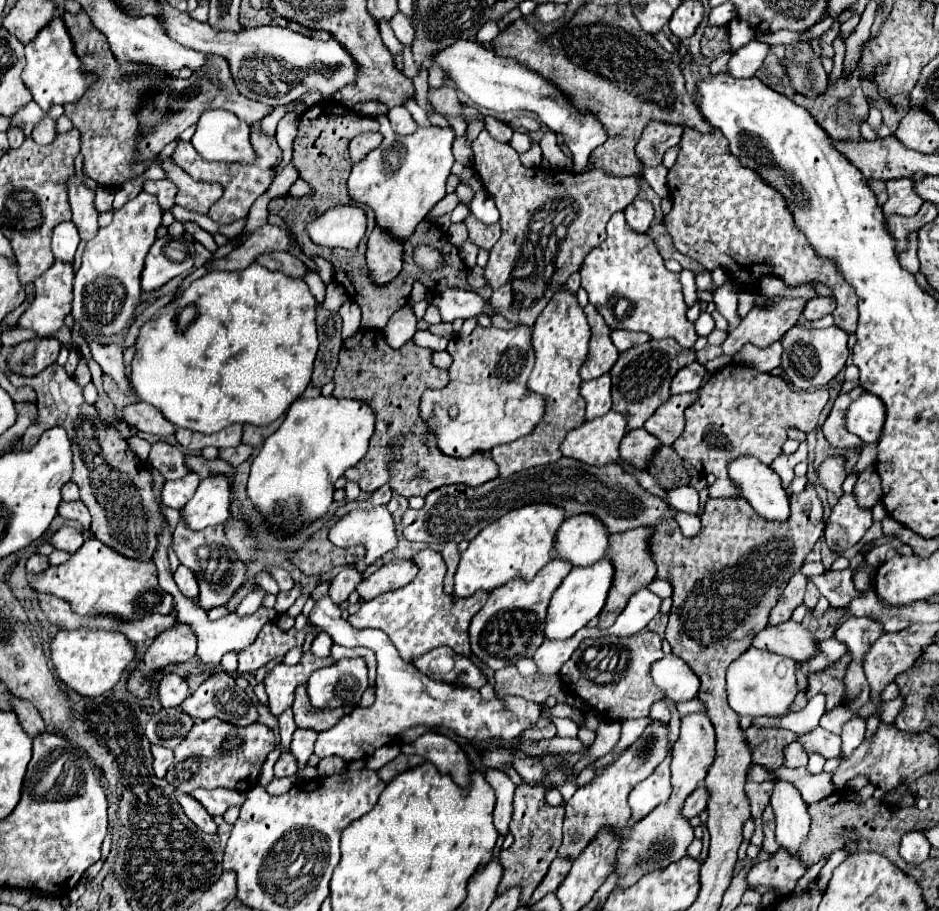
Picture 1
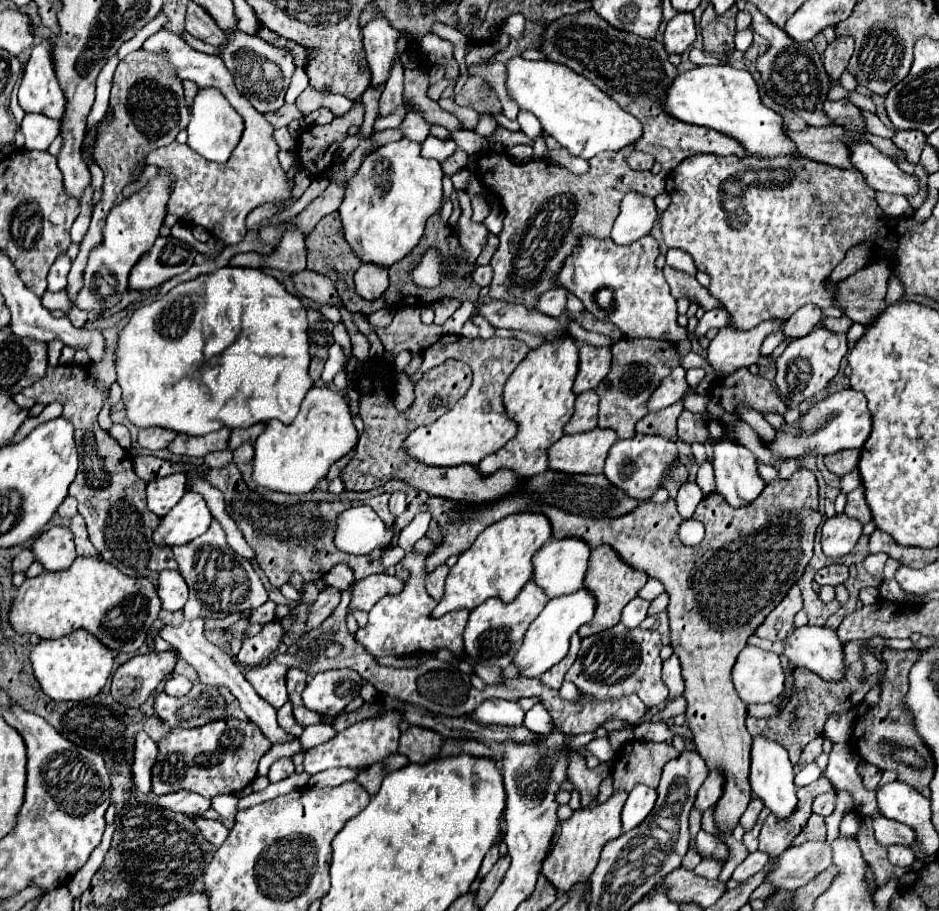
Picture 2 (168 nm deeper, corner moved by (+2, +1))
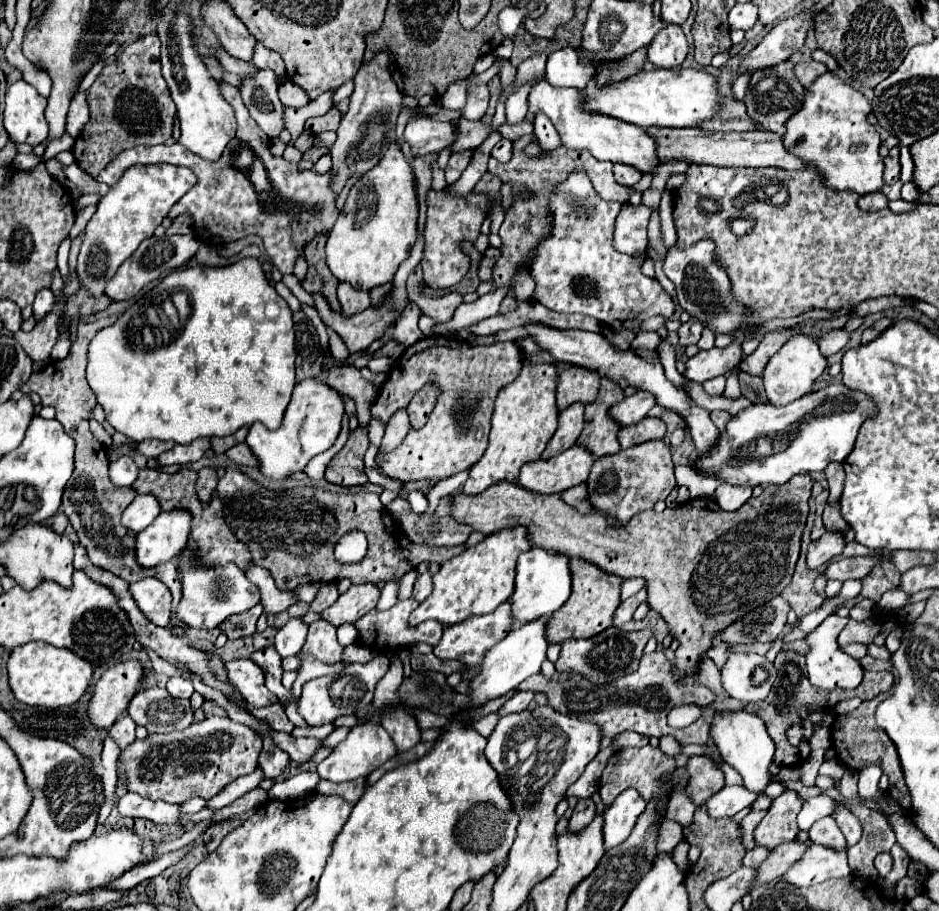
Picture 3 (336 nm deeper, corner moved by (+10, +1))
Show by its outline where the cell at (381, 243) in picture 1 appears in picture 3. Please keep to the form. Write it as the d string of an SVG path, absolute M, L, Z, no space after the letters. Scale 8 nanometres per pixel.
M340 283L338 285L338 301L340 301L340 307L342 307L340 313L350 317L350 315L362 313L370 305L370 293L350 289L348 283Z

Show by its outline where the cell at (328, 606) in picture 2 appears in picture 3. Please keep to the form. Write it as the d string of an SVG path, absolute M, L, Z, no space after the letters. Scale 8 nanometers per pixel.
M290 619L278 633L274 639L274 649L278 651L278 655L282 659L298 655L304 641L306 641L306 633L308 627L302 623L302 619Z

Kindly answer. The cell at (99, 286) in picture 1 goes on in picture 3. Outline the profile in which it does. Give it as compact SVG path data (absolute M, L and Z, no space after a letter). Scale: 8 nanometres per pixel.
M134 165L124 171L120 181L110 187L110 191L98 201L94 217L86 225L84 241L78 255L78 275L84 287L88 287L96 297L104 293L104 283L116 273L116 269L126 261L136 247L152 237L154 229L164 221L170 207L184 197L198 177L176 165Z

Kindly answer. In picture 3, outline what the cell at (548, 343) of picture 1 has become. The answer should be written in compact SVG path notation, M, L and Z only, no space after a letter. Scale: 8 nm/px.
M524 363L518 379L498 393L492 415L490 443L482 459L470 467L470 477L462 487L466 495L478 495L500 481L516 481L524 463L540 459L546 443L556 431L556 379L558 369L554 365Z

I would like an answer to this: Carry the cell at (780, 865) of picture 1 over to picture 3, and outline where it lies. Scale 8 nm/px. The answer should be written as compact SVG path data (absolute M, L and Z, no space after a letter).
M812 845L806 855L794 863L784 875L784 881L796 887L818 885L828 879L848 877L852 871L846 861L846 849L830 849L824 845Z

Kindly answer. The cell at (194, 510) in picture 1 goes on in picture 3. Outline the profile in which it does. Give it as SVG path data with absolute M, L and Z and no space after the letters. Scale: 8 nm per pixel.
M184 509L160 513L152 525L136 535L138 565L152 569L174 559L186 547L190 525L190 513Z

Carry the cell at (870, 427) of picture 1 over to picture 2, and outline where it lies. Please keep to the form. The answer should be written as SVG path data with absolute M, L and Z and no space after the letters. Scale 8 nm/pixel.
M846 389L816 403L804 417L800 417L798 425L784 423L776 435L776 441L770 443L770 449L782 455L784 459L804 457L806 451L814 451L818 455L830 455L842 449L860 449L866 443L870 429L872 429L872 417L864 393Z

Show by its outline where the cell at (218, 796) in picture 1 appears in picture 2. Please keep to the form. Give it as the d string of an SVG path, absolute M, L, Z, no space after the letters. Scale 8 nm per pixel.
M176 791L176 793L168 793L168 795L162 795L162 797L154 797L154 799L156 799L158 805L168 807L172 811L180 811L188 817L202 815L212 805L210 799L196 795L196 793L190 793L190 791Z

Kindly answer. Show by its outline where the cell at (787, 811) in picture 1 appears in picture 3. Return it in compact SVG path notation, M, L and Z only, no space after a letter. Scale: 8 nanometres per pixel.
M716 711L710 721L708 735L718 747L720 757L742 775L744 787L758 795L764 795L766 785L772 781L768 767L772 765L772 757L774 757L774 743L766 733L764 721L748 711Z

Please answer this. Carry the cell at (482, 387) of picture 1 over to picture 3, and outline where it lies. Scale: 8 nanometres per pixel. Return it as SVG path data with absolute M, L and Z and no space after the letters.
M424 337L410 345L392 365L388 379L380 385L370 409L372 419L388 423L398 411L406 409L414 393L428 383L440 389L428 425L410 429L406 439L390 453L376 453L376 469L400 483L440 481L470 469L488 447L490 417L496 395L514 381L522 369L522 351L516 343L494 343L490 347L468 345L456 337Z

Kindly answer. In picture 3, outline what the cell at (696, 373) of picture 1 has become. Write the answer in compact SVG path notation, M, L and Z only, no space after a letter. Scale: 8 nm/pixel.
M636 391L634 395L626 397L618 405L614 405L614 409L610 409L610 417L614 417L614 421L618 421L620 427L626 427L626 425L642 421L654 405L656 405L656 401L650 393Z

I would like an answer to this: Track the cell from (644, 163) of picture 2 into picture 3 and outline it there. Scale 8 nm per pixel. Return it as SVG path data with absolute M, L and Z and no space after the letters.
M620 163L614 165L614 179L616 179L618 183L622 183L622 185L632 187L632 185L636 185L636 183L640 181L640 177L642 177L642 175L640 175L634 167L620 165Z

